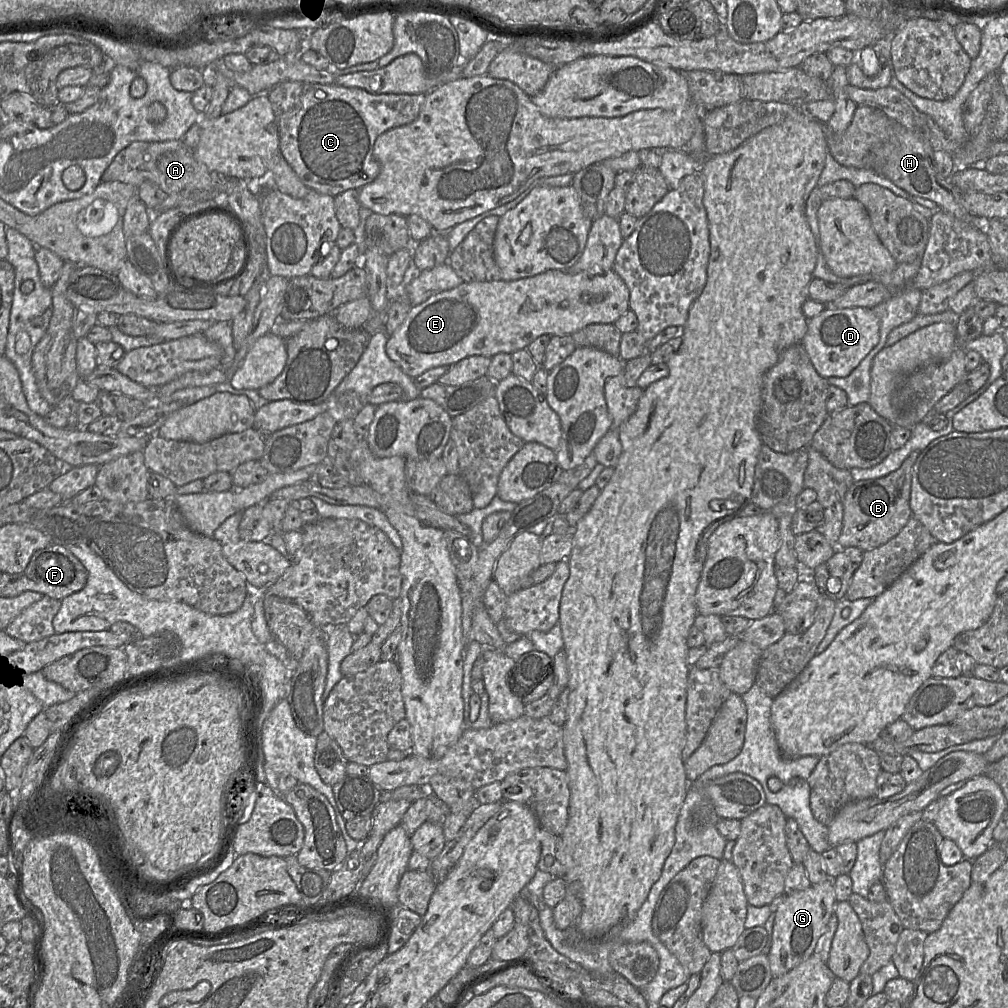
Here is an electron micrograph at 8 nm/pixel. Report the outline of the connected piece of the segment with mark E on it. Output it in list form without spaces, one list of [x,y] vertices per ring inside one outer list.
[[[548,270],[518,280],[463,281],[450,290],[435,294],[412,306],[402,324],[391,334],[386,353],[413,380],[425,371],[453,365],[473,355],[493,357],[504,352],[513,354],[526,349],[541,335],[572,335],[591,324],[614,323],[629,308],[630,292],[625,281],[613,270],[603,275],[589,276],[563,270]]]

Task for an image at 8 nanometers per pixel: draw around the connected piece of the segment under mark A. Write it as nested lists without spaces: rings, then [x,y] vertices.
[[[183,140],[135,141],[115,156],[103,173],[101,181],[119,181],[137,188],[145,181],[152,181],[170,195],[186,190],[214,190],[215,175],[196,159],[193,149]]]

